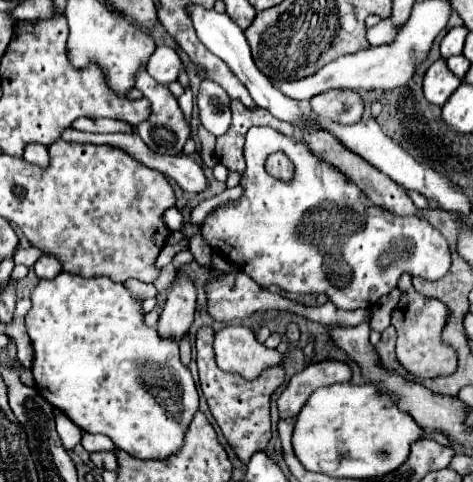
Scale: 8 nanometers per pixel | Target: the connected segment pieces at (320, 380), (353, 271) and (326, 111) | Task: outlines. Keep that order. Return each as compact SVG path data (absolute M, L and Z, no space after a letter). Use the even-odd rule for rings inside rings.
M320 361L320 363L310 363L304 367L300 373L296 373L282 395L278 397L278 411L280 419L294 419L308 397L318 389L334 383L344 383L350 381L350 367L342 361Z
M250 127L246 133L244 155L250 159L246 161L246 171L240 179L242 197L212 209L202 221L200 231L214 251L228 255L230 263L246 269L246 273L258 285L280 285L292 293L326 293L328 299L340 309L370 309L380 297L398 287L398 279L404 273L428 281L442 279L448 273L448 267L452 265L448 241L442 235L436 235L436 229L428 223L428 219L420 219L418 215L400 217L392 215L392 211L384 211L382 207L372 207L368 199L364 199L364 191L360 191L360 187L354 183L348 183L344 175L336 175L336 171L332 171L324 159L316 159L316 155L308 151L308 143L304 143L304 139L292 139L272 127ZM274 151L284 151L296 165L292 181L278 181L266 173L266 157ZM396 237L410 237L416 243L414 257L396 261L386 271L382 271L378 269L376 259Z
M326 91L310 99L312 111L322 119L332 119L336 123L352 125L358 123L364 111L362 99L356 91Z

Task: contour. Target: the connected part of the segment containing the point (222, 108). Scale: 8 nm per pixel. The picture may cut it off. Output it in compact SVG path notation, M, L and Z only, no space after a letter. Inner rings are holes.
M202 81L198 93L198 111L202 125L212 135L222 135L230 127L230 97L228 93L214 81Z

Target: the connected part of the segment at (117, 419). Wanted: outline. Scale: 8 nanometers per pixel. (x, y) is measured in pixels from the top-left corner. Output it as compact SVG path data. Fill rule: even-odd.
M62 271L58 277L50 279L50 281L42 279L38 283L38 287L32 291L30 301L32 301L32 309L26 315L26 329L28 329L28 335L30 335L32 345L34 345L32 375L34 375L34 381L36 381L36 389L40 391L40 395L46 401L50 401L62 413L66 413L66 417L72 419L82 431L108 435L118 445L118 449L126 451L128 455L132 455L136 459L164 459L164 455L172 455L174 451L178 451L184 445L184 435L186 435L188 423L192 423L192 415L196 415L196 411L198 411L198 393L196 393L194 379L192 379L190 371L180 363L178 343L160 339L160 335L154 327L144 325L144 321L142 321L144 315L140 311L140 301L134 299L122 283L114 283L108 277L82 277L82 275L76 275L76 273Z

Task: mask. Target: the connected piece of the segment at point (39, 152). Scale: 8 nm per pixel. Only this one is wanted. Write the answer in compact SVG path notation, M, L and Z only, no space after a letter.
M30 143L26 149L24 149L24 159L32 165L38 165L38 167L48 167L50 163L50 157L48 157L48 145L36 145L36 143Z

